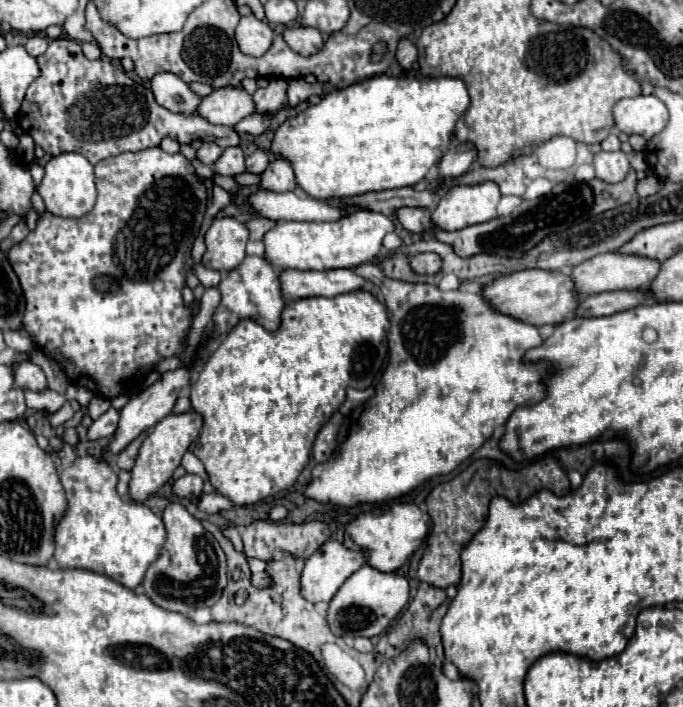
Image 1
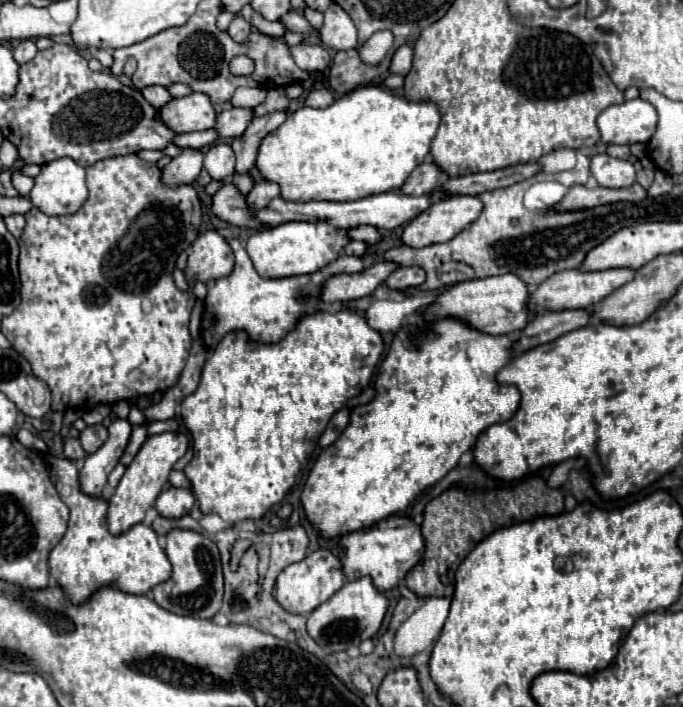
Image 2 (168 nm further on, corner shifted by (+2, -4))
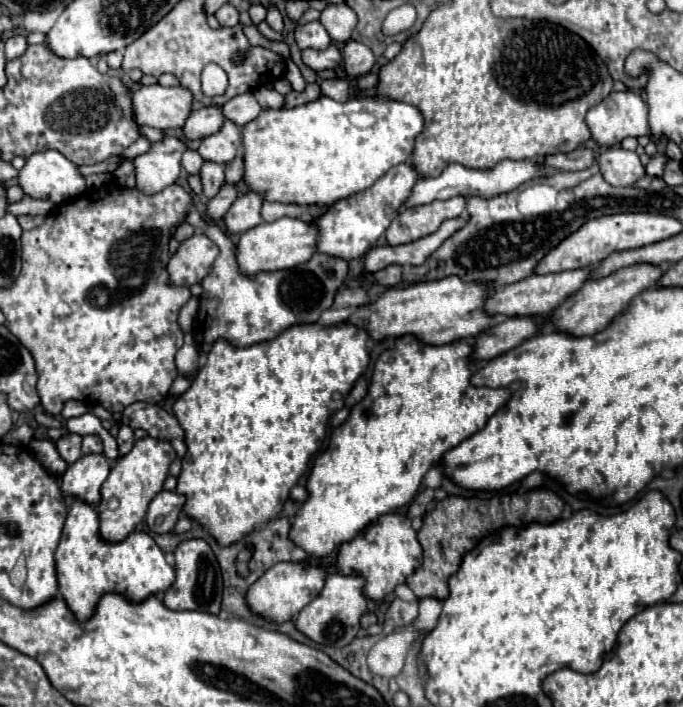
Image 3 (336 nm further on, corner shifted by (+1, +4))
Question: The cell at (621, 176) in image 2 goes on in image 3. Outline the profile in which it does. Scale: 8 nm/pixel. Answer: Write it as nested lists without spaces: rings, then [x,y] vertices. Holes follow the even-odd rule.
[[[609,147],[599,155],[599,169],[601,175],[605,177],[605,181],[613,187],[629,187],[633,183],[637,183],[643,175],[645,175],[645,167],[639,161],[639,155],[635,151],[625,151],[623,147]]]

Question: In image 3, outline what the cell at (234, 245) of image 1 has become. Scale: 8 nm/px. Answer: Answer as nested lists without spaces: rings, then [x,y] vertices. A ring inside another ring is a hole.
[[[203,233],[187,237],[169,257],[169,265],[165,265],[165,269],[169,269],[169,283],[185,287],[199,283],[213,267],[217,255],[217,245]]]

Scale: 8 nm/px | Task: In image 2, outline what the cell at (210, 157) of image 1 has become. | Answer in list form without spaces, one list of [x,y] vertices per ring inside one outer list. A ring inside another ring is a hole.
[[[184,149],[178,157],[174,157],[164,167],[164,181],[168,185],[180,185],[180,183],[194,183],[202,171],[204,153],[198,149]]]

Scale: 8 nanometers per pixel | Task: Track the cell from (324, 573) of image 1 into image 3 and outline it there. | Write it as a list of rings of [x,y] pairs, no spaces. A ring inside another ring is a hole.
[[[277,563],[249,587],[247,605],[249,609],[253,609],[253,613],[265,617],[265,621],[285,623],[293,619],[307,603],[311,603],[319,595],[325,577],[327,577],[325,569],[313,563]]]

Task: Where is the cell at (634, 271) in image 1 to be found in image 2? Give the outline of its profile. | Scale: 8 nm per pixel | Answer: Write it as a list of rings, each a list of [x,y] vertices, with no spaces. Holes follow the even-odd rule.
[[[566,269],[564,273],[554,273],[544,283],[538,285],[538,289],[530,295],[530,309],[536,313],[536,309],[546,307],[550,311],[562,311],[562,309],[594,309],[600,301],[604,301],[610,293],[620,289],[620,285],[626,285],[636,275],[634,269],[606,269],[606,271],[580,271],[580,269]]]

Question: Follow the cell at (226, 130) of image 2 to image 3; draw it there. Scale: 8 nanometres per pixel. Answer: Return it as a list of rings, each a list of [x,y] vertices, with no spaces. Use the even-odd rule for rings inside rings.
[[[219,107],[193,109],[193,113],[189,113],[189,121],[185,121],[185,125],[183,125],[183,137],[187,141],[209,137],[221,129],[223,121],[225,121],[225,117],[221,115]]]

